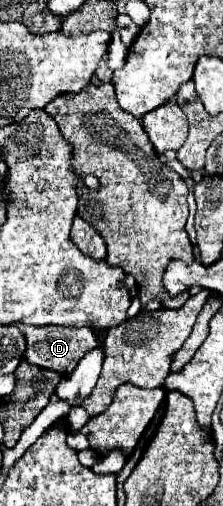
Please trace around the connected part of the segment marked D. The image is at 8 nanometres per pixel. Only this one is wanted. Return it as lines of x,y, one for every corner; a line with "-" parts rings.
18,324
18,328
26,336
26,352
24,352
24,358
30,364
36,364
36,366
48,368
48,370
56,370
60,374
70,374
76,368
78,360
88,350
92,350
98,344
92,328
58,328
58,326
52,326
52,324
50,326

